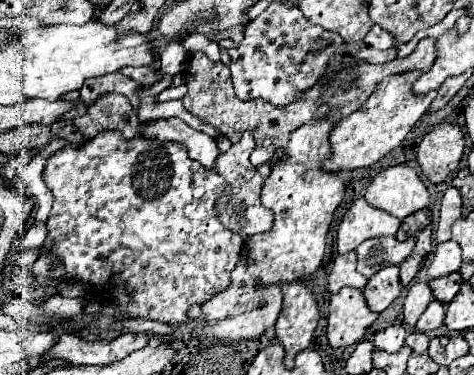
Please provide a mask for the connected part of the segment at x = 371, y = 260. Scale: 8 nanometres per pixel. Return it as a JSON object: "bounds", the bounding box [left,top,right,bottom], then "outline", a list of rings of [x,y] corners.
{"bounds":[355,236,415,278],"outline":[[[389,236],[389,238],[371,238],[365,240],[355,252],[357,252],[357,270],[371,278],[373,274],[377,274],[383,266],[395,264],[399,266],[415,248],[415,238],[407,238],[405,242],[399,242],[397,238]]]}

